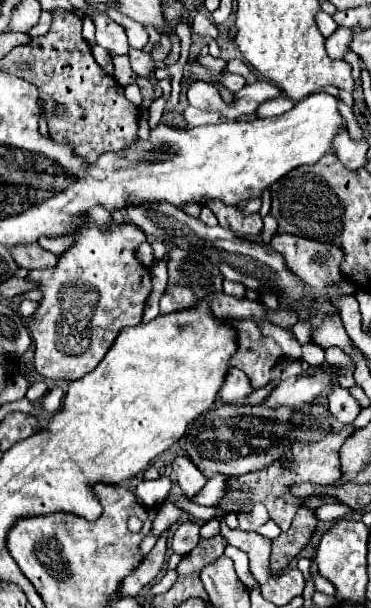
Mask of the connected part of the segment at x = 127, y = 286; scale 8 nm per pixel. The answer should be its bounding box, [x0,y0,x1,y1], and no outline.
[27,216,151,382]

